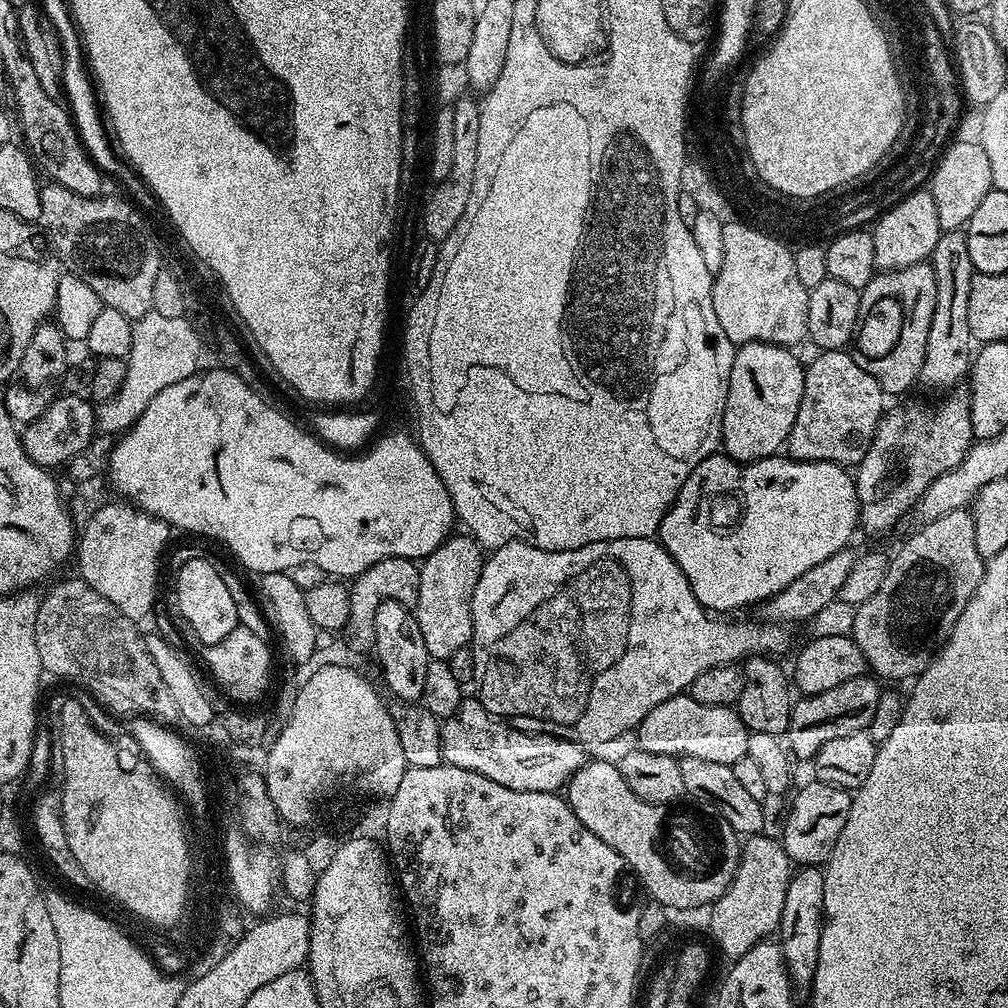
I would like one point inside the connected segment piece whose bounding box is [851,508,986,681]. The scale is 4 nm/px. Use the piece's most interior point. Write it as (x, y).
(899, 629)

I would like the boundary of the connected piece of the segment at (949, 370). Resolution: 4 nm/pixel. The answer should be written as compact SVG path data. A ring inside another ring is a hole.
M941 231L938 246L934 246L930 263L936 279L936 297L934 318L930 318L930 334L926 338L926 358L922 362L919 383L925 384L928 388L936 388L939 384L952 386L963 381L960 379L963 376L965 379L969 375L974 359L974 341L966 314L966 305L970 303L970 282L974 269L970 262L970 250L966 250L964 232Z

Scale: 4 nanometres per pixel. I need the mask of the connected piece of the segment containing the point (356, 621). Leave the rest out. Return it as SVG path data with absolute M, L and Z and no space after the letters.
M395 556L382 558L382 562L374 562L374 566L370 566L360 576L355 577L348 588L350 618L342 633L343 639L348 639L348 644L354 651L371 653L376 642L374 614L378 614L378 606L387 600L397 600L402 602L402 606L415 609L418 602L419 581L420 570L417 561Z

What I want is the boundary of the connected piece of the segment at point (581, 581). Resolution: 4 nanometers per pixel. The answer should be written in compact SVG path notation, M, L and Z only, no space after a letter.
M618 538L587 544L574 550L551 552L542 550L533 544L521 540L510 542L501 548L493 548L487 553L482 574L478 578L478 586L474 586L472 599L472 643L474 662L478 669L478 685L480 705L490 714L508 721L514 728L523 732L539 732L550 736L563 736L566 740L574 740L578 744L608 744L619 738L623 732L631 733L662 702L687 693L690 682L698 678L698 674L722 664L743 662L752 655L783 657L783 652L792 644L792 636L783 624L759 622L760 624L728 624L724 625L720 618L713 618L708 609L701 606L698 598L694 598L694 590L690 590L690 582L686 574L670 558L663 544L656 538Z

